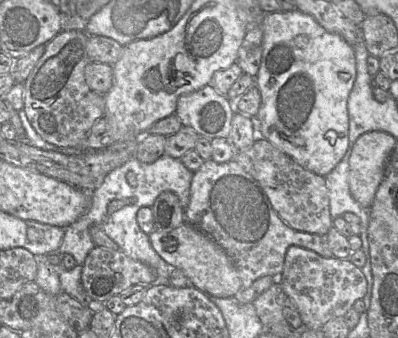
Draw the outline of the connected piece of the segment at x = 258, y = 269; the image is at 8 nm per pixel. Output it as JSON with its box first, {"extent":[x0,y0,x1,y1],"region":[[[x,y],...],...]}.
{"extent":[185,159,333,289],"region":[[[209,159],[194,172],[190,185],[190,202],[185,210],[185,222],[209,236],[226,252],[238,272],[243,289],[249,288],[257,279],[264,276],[278,279],[290,246],[314,251],[325,258],[333,256],[328,246],[327,235],[301,232],[287,225],[272,207],[262,186],[234,159],[224,163]]]}

